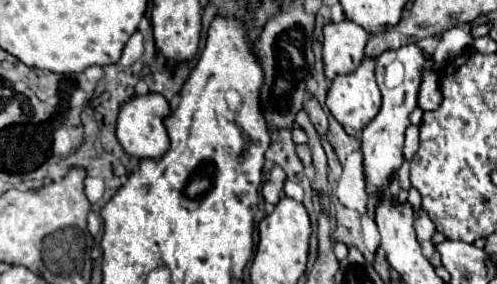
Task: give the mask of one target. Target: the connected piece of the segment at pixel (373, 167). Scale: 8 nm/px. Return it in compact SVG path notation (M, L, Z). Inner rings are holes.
M415 43L403 45L399 49L389 49L375 59L375 77L377 77L377 85L383 95L383 105L381 105L379 113L367 123L367 127L361 133L361 151L363 151L363 163L365 163L365 181L367 181L371 215L375 211L375 205L377 205L383 189L385 189L385 183L389 183L391 175L399 169L399 165L403 161L401 151L403 151L403 141L405 141L405 129L409 127L409 113L417 107L417 91L419 91L419 83L421 83L421 67L423 65L427 65L427 61L423 59L423 53ZM395 63L401 65L401 71L397 75L393 75L393 71L389 71L389 67Z

